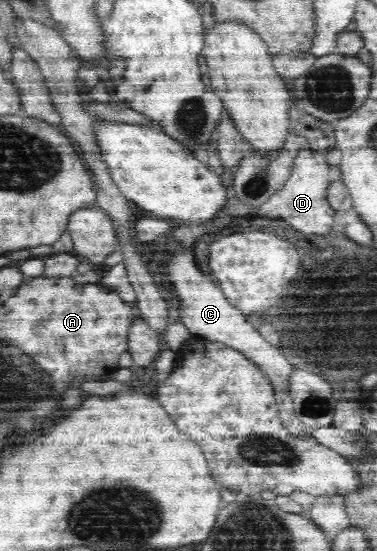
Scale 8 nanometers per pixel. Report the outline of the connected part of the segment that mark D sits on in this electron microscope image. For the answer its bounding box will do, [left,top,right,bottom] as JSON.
[257,148,342,233]

